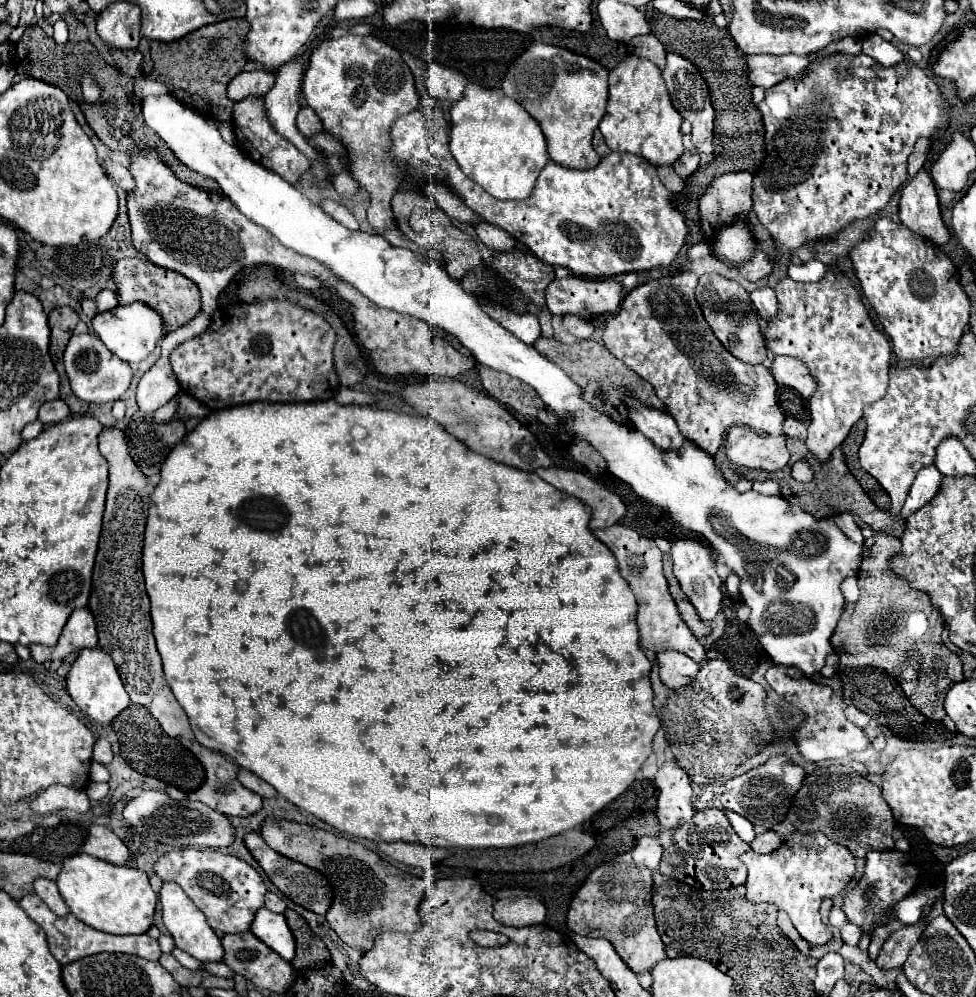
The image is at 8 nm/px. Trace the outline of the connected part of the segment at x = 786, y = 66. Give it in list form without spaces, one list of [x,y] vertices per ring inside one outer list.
[[[747,56],[747,78],[749,78],[749,84],[755,88],[763,88],[763,90],[769,90],[773,88],[775,84],[783,82],[785,78],[793,78],[797,76],[801,70],[805,70],[805,66],[809,64],[809,58],[801,58],[801,56]]]

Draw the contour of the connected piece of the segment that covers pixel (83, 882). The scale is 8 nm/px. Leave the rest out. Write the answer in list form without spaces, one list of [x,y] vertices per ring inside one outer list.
[[[75,854],[63,860],[57,888],[71,912],[95,930],[109,934],[145,934],[153,924],[157,896],[143,870],[115,866],[89,854]]]

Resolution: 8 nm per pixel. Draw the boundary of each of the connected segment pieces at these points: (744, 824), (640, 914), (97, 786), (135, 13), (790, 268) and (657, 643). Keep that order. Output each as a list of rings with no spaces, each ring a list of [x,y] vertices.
[[[725,812],[725,814],[727,814],[727,818],[729,818],[729,822],[731,822],[733,830],[739,834],[739,838],[741,838],[743,842],[751,844],[751,840],[757,836],[757,834],[755,834],[753,824],[751,824],[749,820],[745,820],[743,816],[737,816],[735,812]]]
[[[625,852],[615,860],[601,864],[587,876],[567,914],[567,928],[571,932],[585,938],[607,938],[635,974],[651,972],[659,960],[667,958],[653,918],[651,874],[649,868],[635,864],[631,854]]]
[[[91,782],[86,789],[89,799],[94,801],[100,801],[104,799],[109,792],[108,783]]]
[[[115,2],[97,16],[99,38],[119,50],[135,50],[141,40],[141,14],[139,8],[129,2]]]
[[[809,260],[809,262],[803,262],[803,264],[787,264],[787,274],[789,278],[797,280],[797,282],[815,282],[815,280],[821,280],[825,276],[825,270],[827,266],[819,260]]]
[[[613,524],[603,530],[593,532],[603,544],[609,546],[609,550],[615,554],[619,562],[621,576],[629,582],[631,592],[637,598],[639,610],[637,610],[637,626],[641,634],[641,646],[651,650],[651,652],[661,652],[661,650],[677,650],[693,658],[695,662],[703,662],[707,650],[699,644],[699,640],[689,632],[685,622],[681,620],[677,606],[673,604],[673,598],[667,592],[667,580],[663,576],[663,562],[661,562],[661,550],[655,546],[653,540],[641,536],[639,532]]]

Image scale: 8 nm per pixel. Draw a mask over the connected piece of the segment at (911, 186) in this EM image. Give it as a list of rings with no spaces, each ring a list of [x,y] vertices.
[[[919,170],[917,176],[913,176],[907,186],[903,186],[897,214],[901,224],[923,238],[935,244],[945,244],[949,240],[949,232],[939,214],[933,178],[925,170]]]

